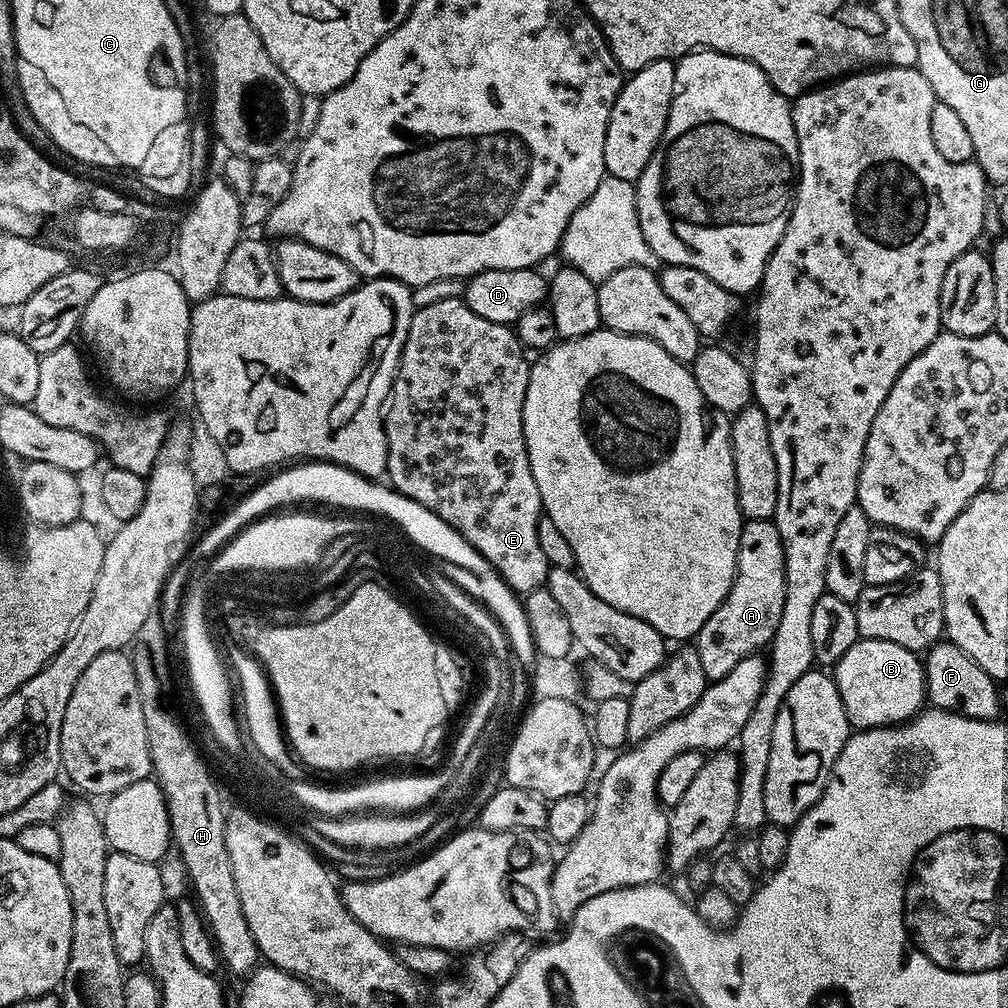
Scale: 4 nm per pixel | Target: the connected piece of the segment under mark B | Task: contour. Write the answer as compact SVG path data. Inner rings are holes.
M863 638L857 640L856 644L850 646L850 650L846 650L846 654L842 654L842 658L834 665L834 679L849 725L856 730L903 724L905 720L911 720L926 704L923 659L917 653L906 650L906 646L897 646L894 642Z

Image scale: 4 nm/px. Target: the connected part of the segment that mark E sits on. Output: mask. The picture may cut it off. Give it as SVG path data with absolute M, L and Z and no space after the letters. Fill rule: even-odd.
M463 299L438 301L425 308L416 308L412 313L410 330L406 334L406 342L400 355L400 365L392 383L392 391L389 392L386 407L383 409L384 433L388 442L387 483L406 498L420 503L442 518L443 522L452 526L497 571L497 574L516 594L527 594L545 587L550 567L538 542L542 505L538 494L538 482L534 482L534 474L530 470L530 458L524 437L524 403L530 371L530 360L527 360L524 355L526 355L526 349L509 325L490 322L479 314L474 314L474 310L470 310L470 306L464 303Z

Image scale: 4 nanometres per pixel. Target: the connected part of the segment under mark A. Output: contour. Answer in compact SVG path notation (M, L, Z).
M744 520L738 542L736 577L718 610L702 622L702 630L694 637L694 647L708 681L726 678L742 658L757 655L771 645L785 598L786 558L778 526L772 520Z

